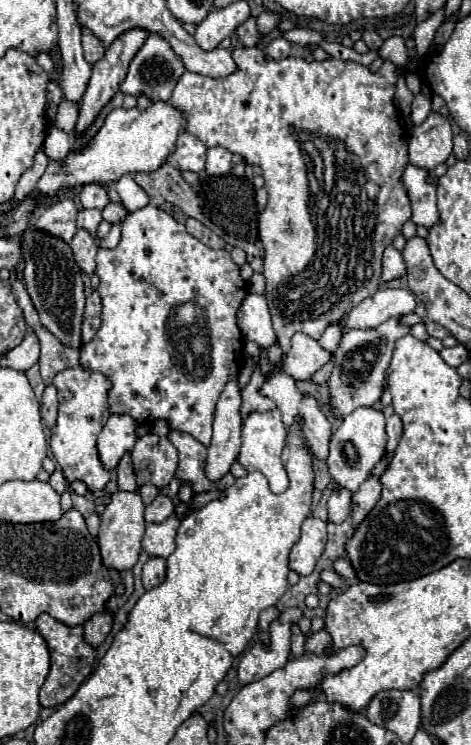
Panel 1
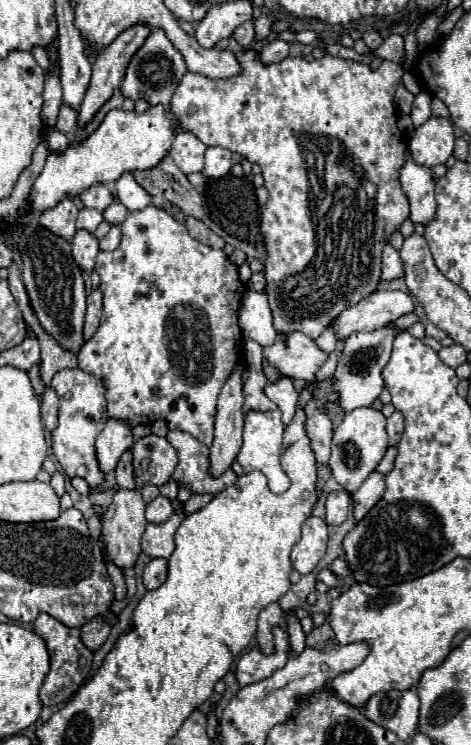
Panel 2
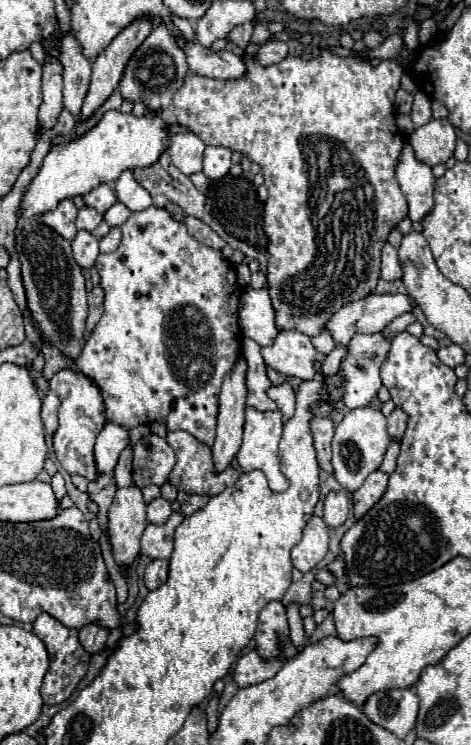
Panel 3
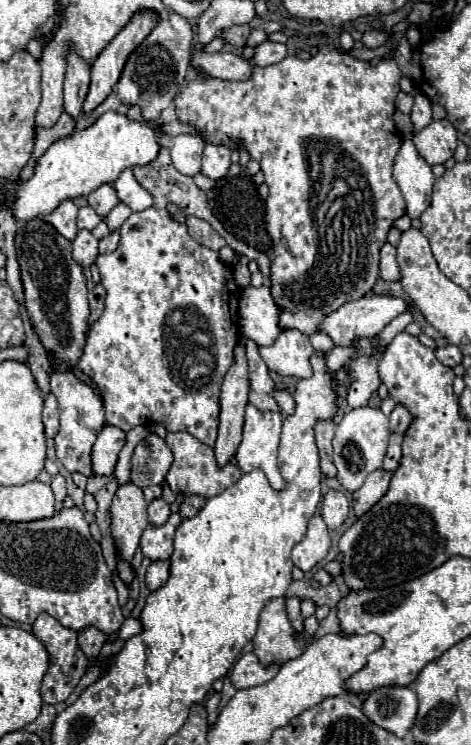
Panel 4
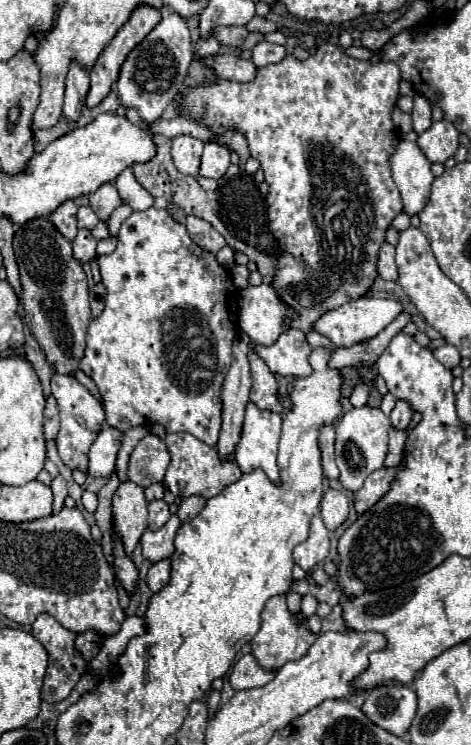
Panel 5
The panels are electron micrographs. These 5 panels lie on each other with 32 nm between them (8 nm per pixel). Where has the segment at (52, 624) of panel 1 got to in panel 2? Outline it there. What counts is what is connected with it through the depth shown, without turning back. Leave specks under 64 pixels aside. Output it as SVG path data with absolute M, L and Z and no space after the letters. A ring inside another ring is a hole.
M40 614L36 618L34 632L44 638L44 642L48 646L48 652L50 652L50 672L46 674L44 684L40 688L40 700L48 708L60 706L60 704L68 702L72 698L72 694L80 688L80 684L86 680L86 676L90 672L90 666L92 666L94 652L88 650L84 646L84 642L80 640L80 628L68 628L48 614Z

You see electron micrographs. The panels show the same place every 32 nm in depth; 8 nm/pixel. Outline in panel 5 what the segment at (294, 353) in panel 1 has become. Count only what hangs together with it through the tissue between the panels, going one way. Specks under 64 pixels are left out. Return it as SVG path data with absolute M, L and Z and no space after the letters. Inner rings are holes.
M288 328L272 346L256 346L256 352L274 374L296 378L312 374L312 366L308 364L312 348L306 342L306 334L300 330Z

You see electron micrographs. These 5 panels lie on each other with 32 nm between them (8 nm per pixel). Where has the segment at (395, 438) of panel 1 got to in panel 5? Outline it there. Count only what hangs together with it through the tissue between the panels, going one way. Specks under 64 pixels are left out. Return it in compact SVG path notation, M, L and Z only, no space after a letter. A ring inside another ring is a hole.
M398 400L396 406L394 406L394 410L392 410L392 414L390 414L390 424L392 424L392 428L396 428L396 430L406 430L406 428L410 426L410 420L412 420L412 410L410 410L410 406L408 406L406 402Z

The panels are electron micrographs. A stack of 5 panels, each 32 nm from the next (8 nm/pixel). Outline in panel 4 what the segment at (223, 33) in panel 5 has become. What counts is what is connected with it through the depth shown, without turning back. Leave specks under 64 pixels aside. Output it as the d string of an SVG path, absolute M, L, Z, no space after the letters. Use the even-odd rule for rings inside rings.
M248 24L232 26L232 28L228 28L228 30L224 32L222 38L224 38L226 42L238 46L238 48L244 48L244 46L246 46L246 40L248 40L248 36L250 36L250 32L252 32L252 28L250 28Z

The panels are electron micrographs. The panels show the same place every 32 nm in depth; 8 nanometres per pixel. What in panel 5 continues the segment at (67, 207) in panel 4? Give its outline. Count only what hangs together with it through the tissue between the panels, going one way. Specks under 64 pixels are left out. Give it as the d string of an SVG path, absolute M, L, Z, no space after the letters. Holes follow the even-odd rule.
M66 200L64 204L60 204L50 216L48 220L58 228L58 232L68 238L68 240L74 240L78 233L76 215L78 208L72 200Z

